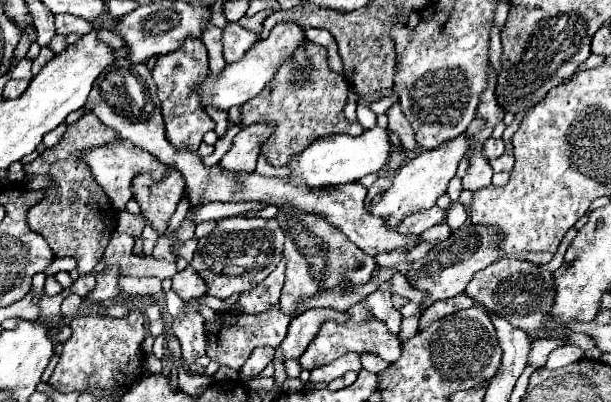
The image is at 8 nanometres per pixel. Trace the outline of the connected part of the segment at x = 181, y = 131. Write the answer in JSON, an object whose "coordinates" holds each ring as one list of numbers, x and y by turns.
{"coordinates":[[186,38,184,46,178,52,160,56,152,70,152,78,158,86,158,98,162,100,162,116,164,116,164,124,166,124,166,136,176,148,198,150,202,136,208,130,214,130,214,122,206,114,206,110,200,106,198,94,196,94,206,72,208,72,208,54,206,54,202,40,196,40,196,38]]}

